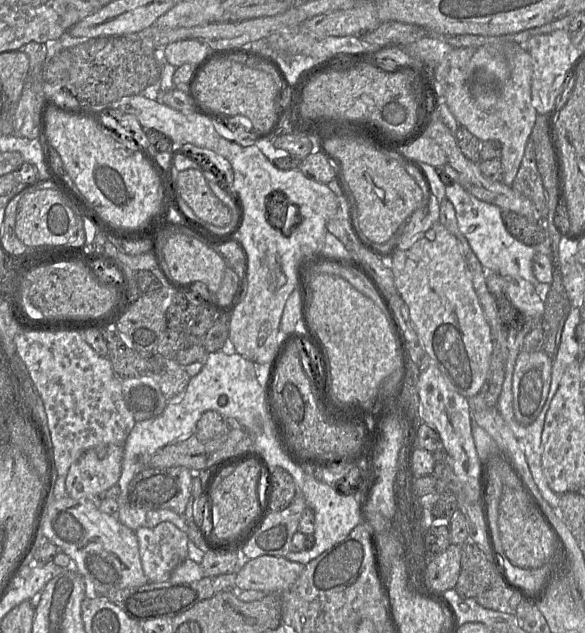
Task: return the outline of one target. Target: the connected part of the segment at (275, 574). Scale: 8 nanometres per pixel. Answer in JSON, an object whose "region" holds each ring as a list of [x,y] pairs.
{"region":[[[260,556],[247,561],[238,571],[236,588],[281,594],[297,580],[304,567],[285,557]]]}

